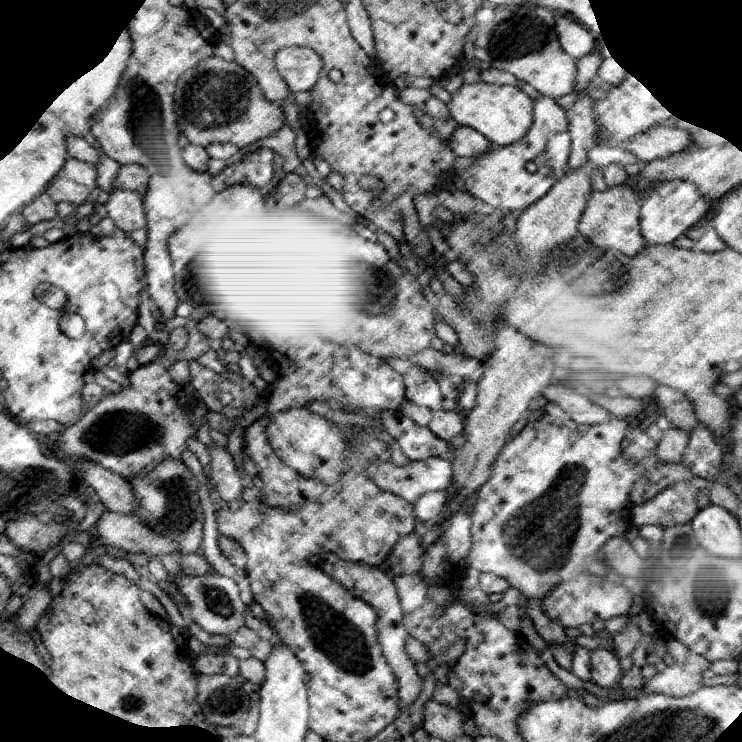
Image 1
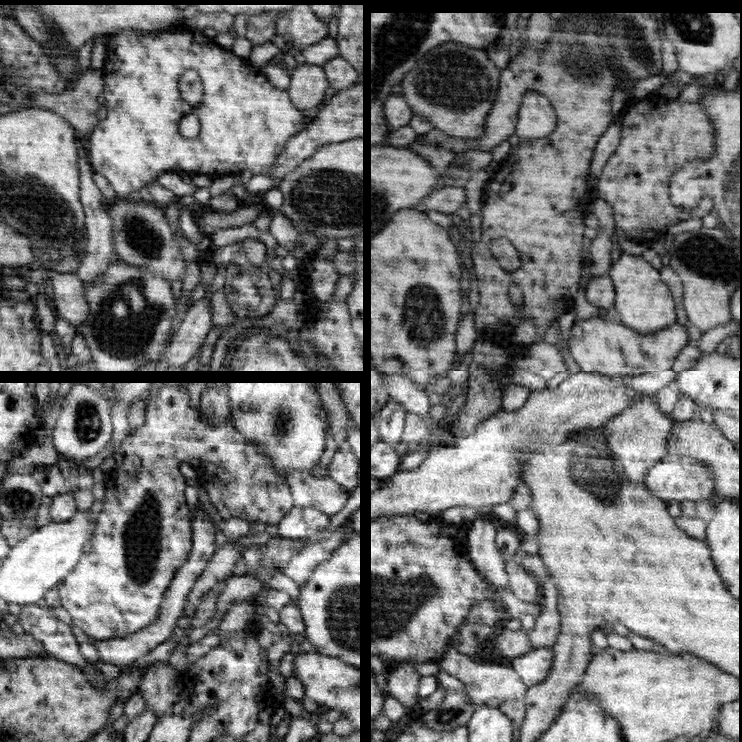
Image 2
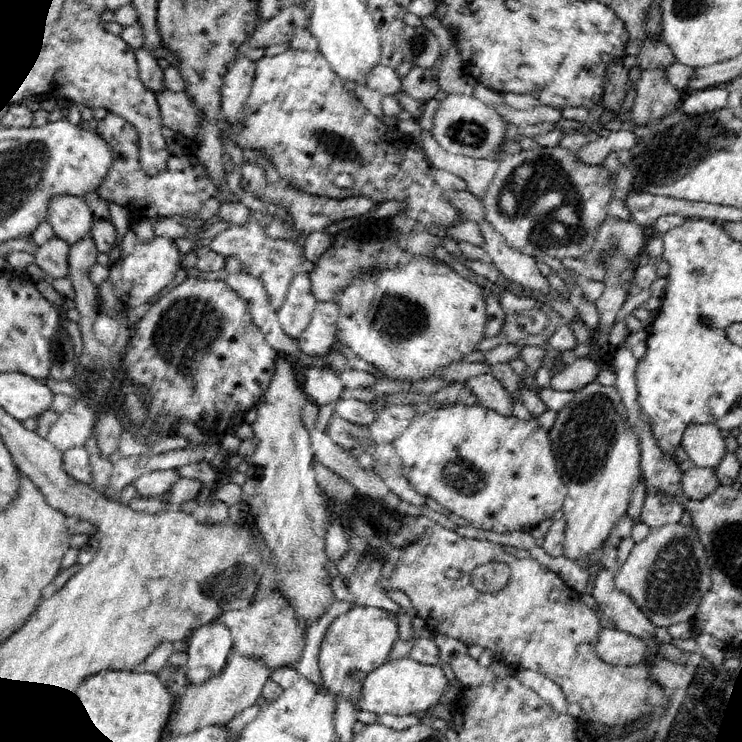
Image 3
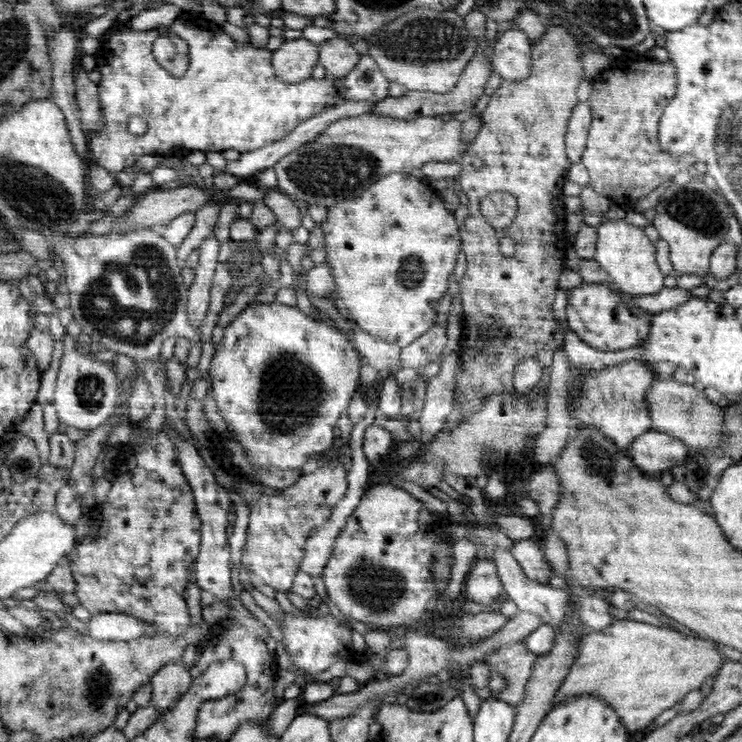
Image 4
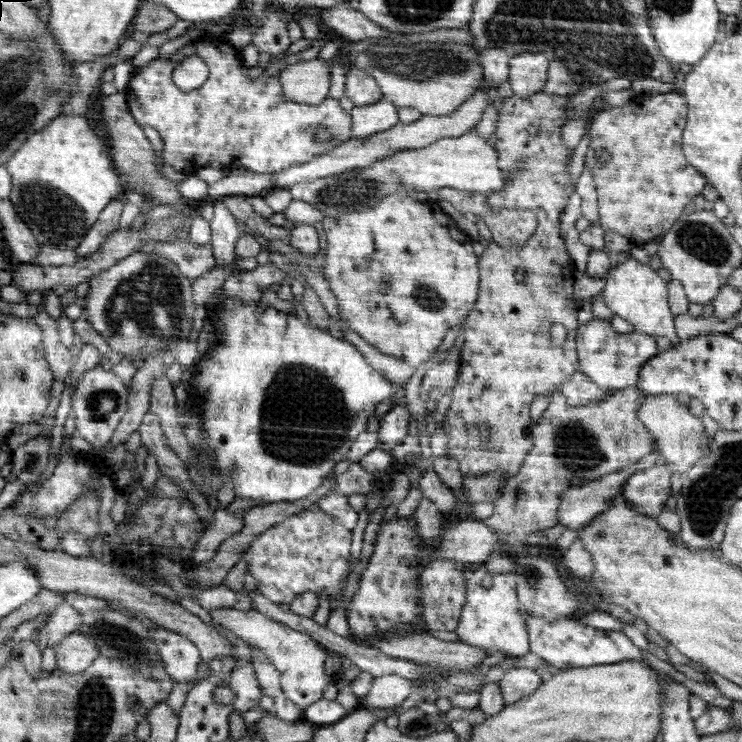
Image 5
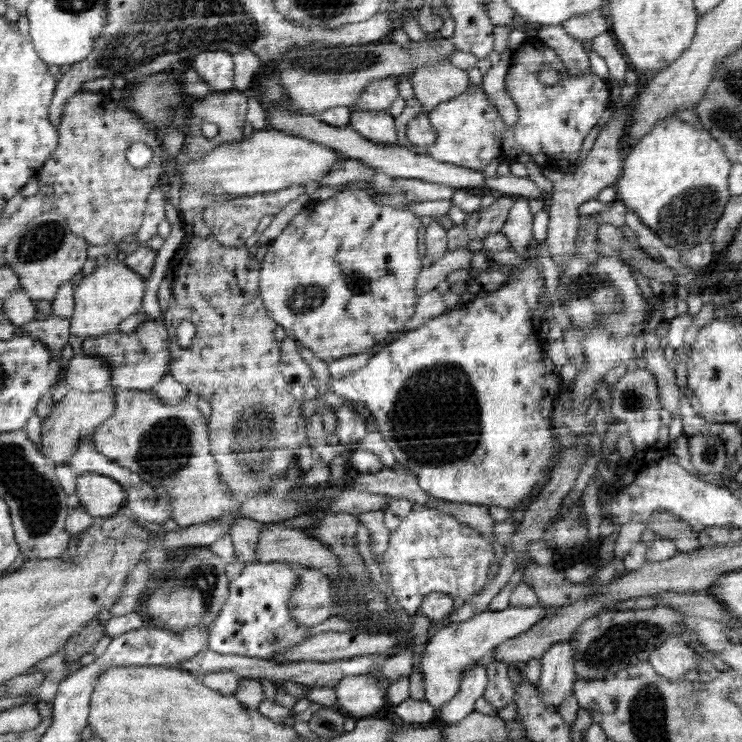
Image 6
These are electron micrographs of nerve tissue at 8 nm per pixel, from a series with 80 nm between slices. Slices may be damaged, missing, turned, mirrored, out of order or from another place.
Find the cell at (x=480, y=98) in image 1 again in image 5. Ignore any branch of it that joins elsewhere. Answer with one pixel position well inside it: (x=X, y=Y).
(x=634, y=292)

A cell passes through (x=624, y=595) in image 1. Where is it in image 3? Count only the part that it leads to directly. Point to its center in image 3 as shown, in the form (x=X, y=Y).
(x=150, y=267)

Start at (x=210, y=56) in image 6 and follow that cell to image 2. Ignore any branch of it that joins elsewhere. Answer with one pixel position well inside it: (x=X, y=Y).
(x=538, y=120)

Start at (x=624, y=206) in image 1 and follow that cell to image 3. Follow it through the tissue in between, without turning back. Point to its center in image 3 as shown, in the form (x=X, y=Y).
(x=268, y=631)

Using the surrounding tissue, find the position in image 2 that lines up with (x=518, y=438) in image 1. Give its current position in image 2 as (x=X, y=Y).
(x=420, y=522)

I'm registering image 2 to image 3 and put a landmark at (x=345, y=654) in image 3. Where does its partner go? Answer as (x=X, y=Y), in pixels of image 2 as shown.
(x=628, y=364)

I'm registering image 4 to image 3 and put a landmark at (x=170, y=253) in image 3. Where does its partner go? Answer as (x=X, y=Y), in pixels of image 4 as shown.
(x=308, y=628)

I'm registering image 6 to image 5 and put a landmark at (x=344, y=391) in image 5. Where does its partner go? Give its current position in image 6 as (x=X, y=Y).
(x=397, y=391)

